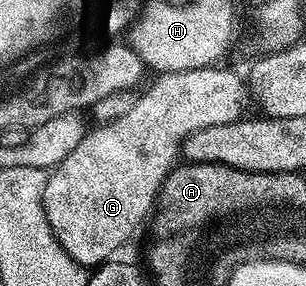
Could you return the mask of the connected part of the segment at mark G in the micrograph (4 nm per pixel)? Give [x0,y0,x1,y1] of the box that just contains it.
[43,65,246,268]

